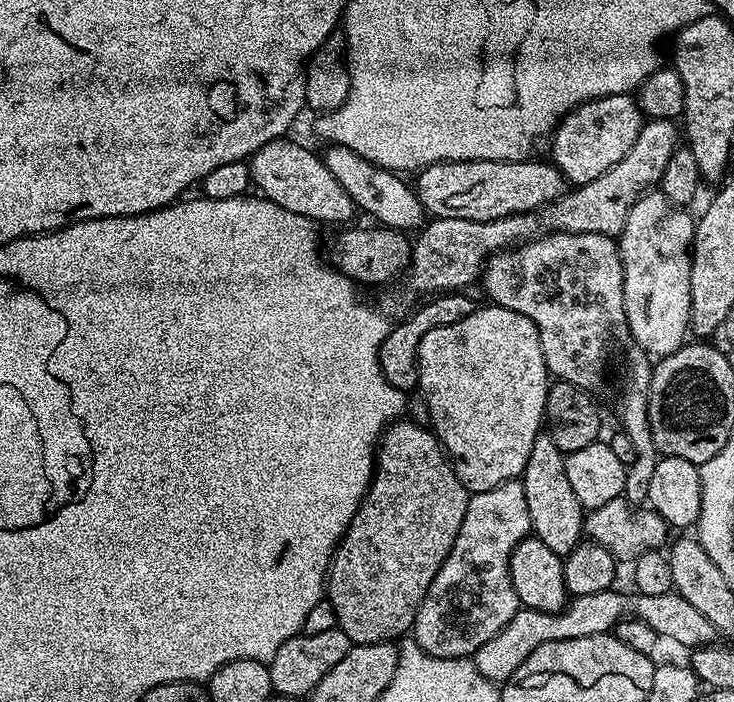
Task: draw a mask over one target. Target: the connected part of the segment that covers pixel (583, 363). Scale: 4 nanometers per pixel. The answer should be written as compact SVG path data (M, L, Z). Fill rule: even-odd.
M550 232L537 235L535 238L517 244L515 248L506 248L502 252L493 252L488 258L488 263L484 265L482 273L482 285L484 292L489 296L491 303L498 308L509 308L534 322L538 330L538 338L542 342L542 354L548 367L549 373L556 380L569 380L571 384L577 384L579 388L591 389L591 384L596 384L600 380L600 375L604 372L604 367L608 364L608 347L612 344L612 339L619 332L622 332L624 324L624 267L620 257L619 243L613 237L602 234L574 234L573 232Z

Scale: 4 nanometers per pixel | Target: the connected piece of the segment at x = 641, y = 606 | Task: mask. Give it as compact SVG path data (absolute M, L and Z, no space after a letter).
M612 588L598 594L582 594L569 599L559 612L543 612L533 608L521 607L520 611L510 618L510 622L497 636L490 638L474 653L474 663L478 674L492 684L503 685L546 642L558 642L570 638L590 638L611 633L622 619L641 620L656 631L657 637L673 640L685 650L702 648L717 639L718 631L710 619L692 606L686 598L675 590L666 594L642 594L637 591L616 592Z

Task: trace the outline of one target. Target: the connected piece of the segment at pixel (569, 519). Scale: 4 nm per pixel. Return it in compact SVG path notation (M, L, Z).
M546 434L537 436L534 446L530 450L530 458L526 462L526 470L522 477L522 483L526 490L526 506L530 509L530 522L532 532L554 554L560 557L569 556L581 543L584 536L584 518L586 509L578 502L578 494L570 486L570 478L566 478L564 469L565 453L554 446L552 439Z

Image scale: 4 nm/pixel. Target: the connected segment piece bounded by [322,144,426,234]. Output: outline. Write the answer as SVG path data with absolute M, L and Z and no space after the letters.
M334 144L325 149L325 152L322 152L322 159L330 174L334 174L342 190L350 194L353 205L359 211L361 208L366 215L373 216L376 219L373 221L377 225L408 234L411 233L411 228L419 229L425 223L426 213L422 202L418 198L415 187L409 181L407 184L404 181L407 179L403 175L394 173L388 168L380 168L377 164L371 164L369 160L354 154L354 150L346 146Z

